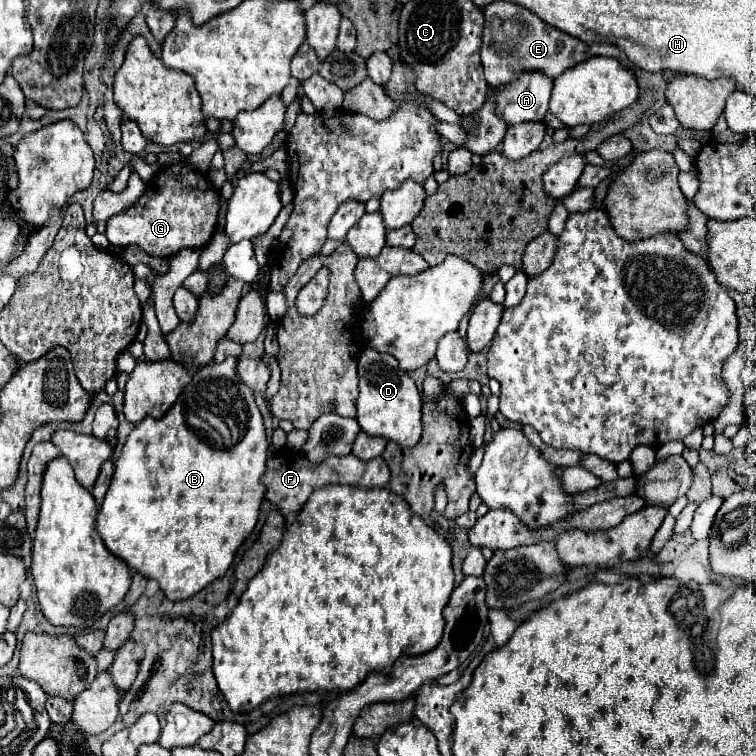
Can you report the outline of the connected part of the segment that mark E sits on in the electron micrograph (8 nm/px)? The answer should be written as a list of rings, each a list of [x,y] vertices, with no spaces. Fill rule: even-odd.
[[[494,1],[484,9],[484,19],[486,19],[486,23],[484,23],[480,55],[482,55],[486,81],[490,87],[506,85],[516,77],[516,73],[522,73],[522,71],[538,71],[538,73],[544,73],[546,77],[554,79],[554,77],[562,75],[566,69],[570,69],[572,65],[578,65],[580,61],[594,57],[594,55],[616,57],[616,61],[620,61],[626,69],[630,69],[634,73],[634,67],[624,57],[624,53],[620,53],[620,49],[616,49],[616,45],[608,45],[608,43],[588,45],[568,33],[560,33],[560,29],[552,29],[538,15],[530,13],[528,9],[522,9],[520,5],[512,5],[506,1]],[[492,17],[498,17],[502,21],[502,29],[498,29],[498,31],[492,29],[492,25],[490,25]]]

